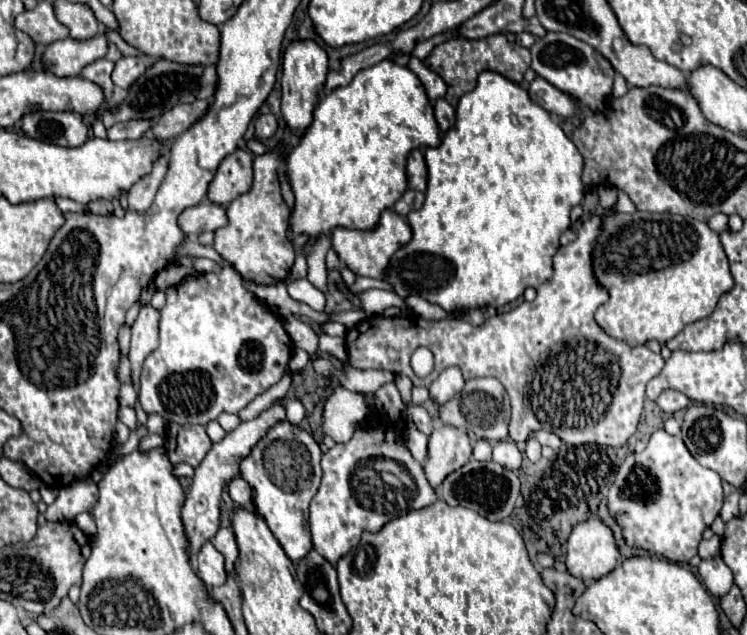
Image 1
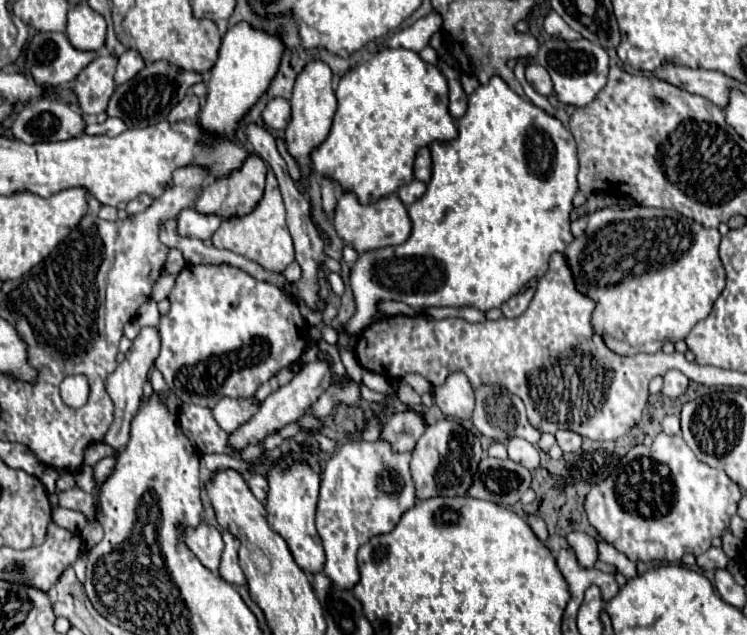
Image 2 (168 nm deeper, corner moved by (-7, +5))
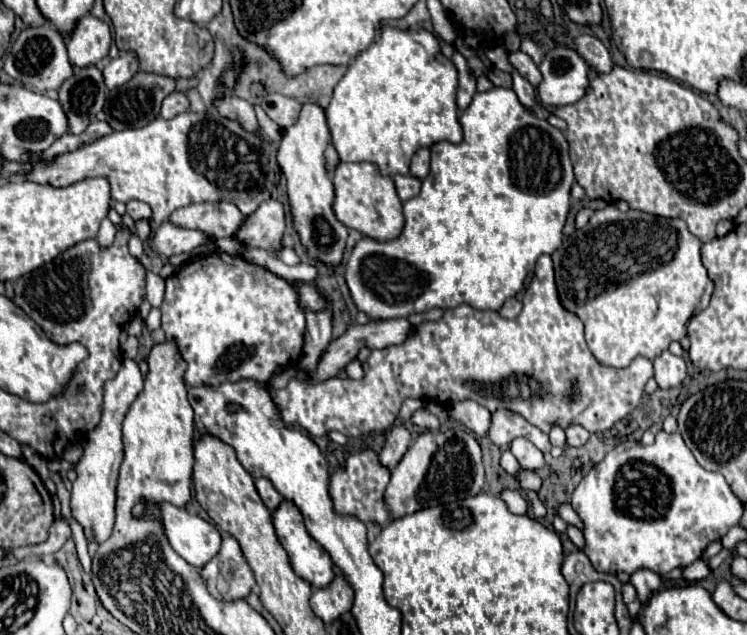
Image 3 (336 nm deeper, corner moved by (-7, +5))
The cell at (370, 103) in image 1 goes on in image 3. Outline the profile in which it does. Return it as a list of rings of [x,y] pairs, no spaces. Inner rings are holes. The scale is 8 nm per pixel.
[[[384,27],[384,31],[374,39],[374,43],[354,59],[346,75],[334,87],[334,95],[328,105],[328,127],[332,133],[332,145],[338,153],[338,159],[342,163],[374,163],[380,175],[384,177],[408,175],[410,159],[420,147],[430,147],[438,141],[462,141],[462,129],[458,123],[456,107],[456,87],[458,73],[452,61],[440,55],[438,39],[430,31],[400,31]]]

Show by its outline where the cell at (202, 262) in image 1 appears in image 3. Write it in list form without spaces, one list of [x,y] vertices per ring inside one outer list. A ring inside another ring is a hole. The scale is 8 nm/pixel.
[[[192,111],[168,121],[154,119],[140,129],[114,131],[56,159],[34,159],[30,161],[30,171],[22,175],[28,181],[52,187],[68,187],[88,177],[106,177],[114,201],[140,199],[152,207],[154,227],[168,221],[172,211],[200,201],[230,201],[244,215],[250,215],[262,199],[272,197],[280,181],[276,147],[270,141],[244,131],[240,123],[226,117]]]

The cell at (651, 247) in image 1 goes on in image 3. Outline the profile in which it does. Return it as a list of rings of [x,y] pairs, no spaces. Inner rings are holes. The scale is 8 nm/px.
[[[608,205],[606,209],[602,211],[596,211],[588,225],[584,229],[578,229],[574,231],[570,237],[564,239],[564,245],[560,249],[556,249],[552,253],[552,259],[554,259],[554,271],[556,271],[556,285],[558,285],[558,295],[560,295],[560,301],[562,305],[576,313],[582,321],[584,321],[584,327],[586,327],[586,343],[590,347],[590,351],[594,353],[594,357],[604,363],[604,365],[610,365],[610,367],[628,367],[630,361],[638,355],[644,355],[648,359],[656,359],[672,341],[680,341],[684,335],[686,335],[686,323],[692,319],[692,315],[696,311],[702,311],[708,303],[710,303],[710,297],[712,297],[712,291],[714,291],[714,283],[712,279],[708,277],[708,271],[702,263],[702,241],[696,239],[696,235],[692,235],[688,231],[688,225],[682,221],[682,219],[664,219],[664,217],[656,217],[656,215],[650,215],[650,213],[644,213],[644,211],[638,211],[638,209],[628,209],[626,213],[618,211],[616,205]]]

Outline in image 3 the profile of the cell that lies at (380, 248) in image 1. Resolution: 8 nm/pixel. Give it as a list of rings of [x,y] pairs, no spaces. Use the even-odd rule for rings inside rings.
[[[338,163],[334,171],[334,195],[332,207],[336,219],[346,227],[360,231],[362,235],[368,235],[370,239],[396,239],[396,235],[400,235],[404,229],[402,201],[396,193],[394,181],[390,177],[382,177],[378,167],[372,163]]]

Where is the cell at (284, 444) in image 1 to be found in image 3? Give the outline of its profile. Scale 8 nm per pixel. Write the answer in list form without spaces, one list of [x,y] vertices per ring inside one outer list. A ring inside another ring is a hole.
[[[284,499],[280,503],[280,507],[276,507],[276,511],[272,511],[272,523],[276,529],[276,535],[282,543],[282,547],[286,549],[290,563],[294,567],[294,571],[306,579],[314,589],[318,587],[326,587],[332,579],[334,579],[334,563],[328,555],[328,551],[324,551],[324,547],[320,547],[320,543],[316,543],[316,539],[312,539],[304,527],[304,519],[300,515],[300,509],[294,503],[288,503],[288,499]]]

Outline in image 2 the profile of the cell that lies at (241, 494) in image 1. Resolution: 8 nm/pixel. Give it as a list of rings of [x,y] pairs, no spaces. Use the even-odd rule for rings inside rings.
[[[252,473],[252,479],[248,483],[250,491],[254,493],[254,497],[262,503],[266,503],[266,493],[268,493],[268,481],[266,481],[266,475],[262,473]]]

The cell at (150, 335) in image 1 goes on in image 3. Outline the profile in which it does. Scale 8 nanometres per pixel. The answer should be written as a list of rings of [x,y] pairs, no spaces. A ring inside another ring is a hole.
[[[124,359],[120,371],[114,379],[104,383],[104,409],[102,409],[102,421],[100,425],[86,435],[84,455],[76,463],[78,479],[74,481],[70,493],[70,507],[74,519],[84,527],[86,539],[92,539],[96,543],[102,543],[108,539],[114,527],[114,501],[116,501],[116,481],[118,481],[118,469],[124,459],[124,441],[122,441],[122,421],[128,413],[128,407],[142,391],[144,377],[140,373],[140,367],[134,359]]]

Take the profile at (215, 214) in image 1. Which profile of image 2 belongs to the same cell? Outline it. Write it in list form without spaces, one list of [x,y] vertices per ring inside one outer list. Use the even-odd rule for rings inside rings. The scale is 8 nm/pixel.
[[[192,207],[182,209],[176,217],[178,225],[176,225],[176,233],[180,237],[196,237],[200,241],[204,239],[212,239],[212,235],[216,233],[216,229],[220,227],[222,219],[218,215],[200,215],[198,211],[194,211]]]

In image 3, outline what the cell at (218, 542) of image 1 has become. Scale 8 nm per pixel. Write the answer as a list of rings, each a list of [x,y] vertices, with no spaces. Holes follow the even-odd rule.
[[[224,537],[220,553],[204,567],[204,577],[208,589],[216,599],[244,599],[256,585],[254,575],[240,551],[240,545],[234,537]],[[222,575],[228,581],[226,593],[218,591],[216,577]]]

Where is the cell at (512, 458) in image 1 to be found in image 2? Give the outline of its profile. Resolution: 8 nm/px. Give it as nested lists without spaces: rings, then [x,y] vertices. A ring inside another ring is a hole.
[[[514,437],[508,441],[508,455],[512,461],[524,465],[526,469],[536,469],[540,465],[540,455],[538,455],[538,449],[528,443],[526,439],[520,439],[520,437]]]

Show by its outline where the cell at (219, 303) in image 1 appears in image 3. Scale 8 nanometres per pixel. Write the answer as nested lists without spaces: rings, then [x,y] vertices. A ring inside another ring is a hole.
[[[218,251],[188,261],[166,279],[166,295],[160,309],[164,335],[176,343],[178,355],[188,365],[184,373],[188,387],[218,387],[220,383],[238,383],[240,379],[256,379],[256,383],[266,385],[278,367],[292,367],[302,355],[304,311],[296,303],[296,291],[292,291],[288,281],[242,257]]]

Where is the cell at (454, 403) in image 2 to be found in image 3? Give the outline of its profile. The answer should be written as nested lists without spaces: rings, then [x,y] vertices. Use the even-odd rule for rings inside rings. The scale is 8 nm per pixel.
[[[472,399],[464,401],[450,401],[448,403],[448,415],[462,425],[466,425],[470,431],[474,431],[478,437],[486,437],[488,425],[490,425],[490,411],[482,407],[480,403]]]

